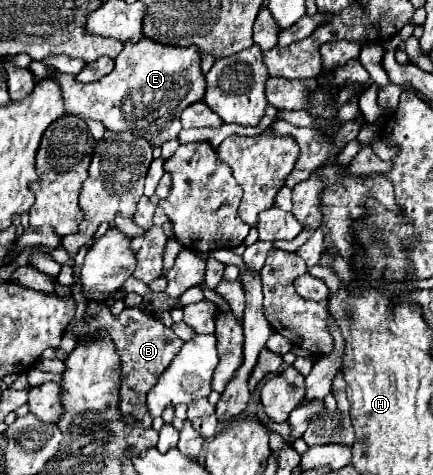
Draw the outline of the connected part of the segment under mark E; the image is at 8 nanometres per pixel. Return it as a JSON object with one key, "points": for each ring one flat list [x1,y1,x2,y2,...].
{"points":[[144,38,136,44,124,44,114,70,96,82,82,84,76,76,56,72,54,68,48,68,48,74,42,80,46,78,54,78,60,84,66,114,98,120,110,132,132,132,134,136,146,138,152,146,162,146,164,142,178,138,178,132,182,130,180,112,202,100,206,90,196,48,166,46]]}

